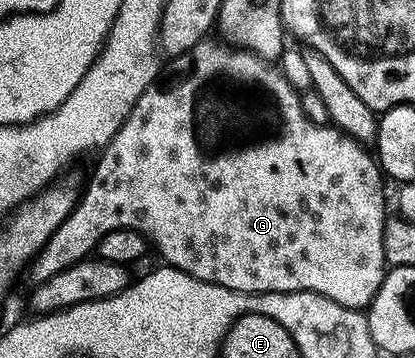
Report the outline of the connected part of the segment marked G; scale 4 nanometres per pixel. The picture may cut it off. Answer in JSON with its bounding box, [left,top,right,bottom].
[27,38,387,309]

